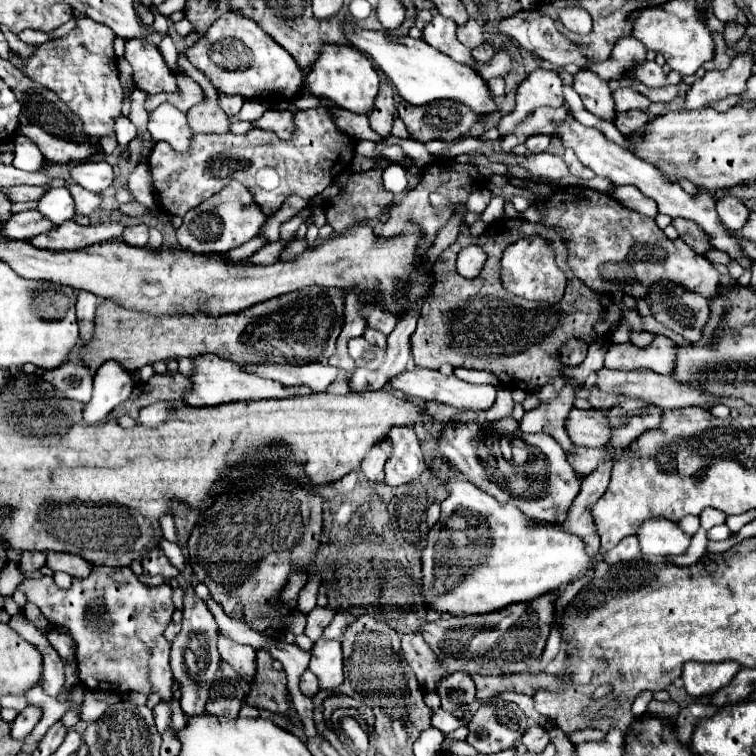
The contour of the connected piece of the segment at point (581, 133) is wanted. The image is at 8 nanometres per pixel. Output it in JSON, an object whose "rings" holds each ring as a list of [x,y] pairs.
{"rings":[[[568,117],[564,125],[560,125],[558,129],[558,135],[562,137],[562,143],[564,147],[570,147],[576,151],[578,159],[590,167],[596,175],[600,177],[606,177],[610,179],[614,185],[634,185],[638,187],[646,197],[654,199],[656,205],[658,205],[658,213],[666,213],[670,217],[684,217],[684,219],[690,219],[694,221],[710,239],[710,245],[714,249],[720,249],[720,251],[726,251],[734,261],[740,261],[740,259],[750,259],[746,257],[746,253],[742,253],[742,245],[740,245],[740,239],[730,235],[718,213],[716,213],[716,199],[706,193],[706,191],[698,191],[698,195],[690,195],[686,193],[678,183],[672,183],[672,181],[666,181],[664,173],[660,169],[656,169],[654,165],[638,159],[636,155],[632,155],[630,151],[622,149],[620,145],[612,143],[610,139],[606,139],[598,129],[592,129],[592,127],[584,127],[582,123],[578,123],[574,117]]]}

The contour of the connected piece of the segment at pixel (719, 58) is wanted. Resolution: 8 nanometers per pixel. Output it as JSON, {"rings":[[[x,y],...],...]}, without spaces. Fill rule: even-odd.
{"rings":[[[716,37],[716,57],[714,59],[710,59],[706,65],[704,65],[704,69],[720,69],[720,71],[724,71],[724,69],[728,69],[730,67],[730,55],[728,55],[728,47],[726,47],[726,41],[722,39],[722,37]]]}

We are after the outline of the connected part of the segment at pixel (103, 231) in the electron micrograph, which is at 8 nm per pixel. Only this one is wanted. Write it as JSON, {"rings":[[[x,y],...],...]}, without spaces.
{"rings":[[[64,221],[62,225],[54,227],[52,231],[40,233],[32,239],[28,239],[38,249],[50,249],[50,251],[78,251],[86,249],[90,245],[118,239],[124,231],[122,223],[98,223],[82,227],[76,221]]]}

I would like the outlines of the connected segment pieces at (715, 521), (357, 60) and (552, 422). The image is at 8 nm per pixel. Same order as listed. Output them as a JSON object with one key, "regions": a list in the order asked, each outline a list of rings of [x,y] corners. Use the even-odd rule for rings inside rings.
{"regions":[[[[704,509],[700,515],[702,515],[702,517],[700,517],[702,527],[704,527],[706,531],[708,531],[710,527],[724,524],[726,521],[726,515],[724,515],[722,511],[716,511],[716,509]]],[[[324,45],[316,65],[306,75],[306,87],[316,97],[326,97],[332,103],[336,103],[340,109],[352,111],[352,113],[370,113],[374,109],[374,99],[378,95],[378,73],[374,65],[354,47],[346,45]]],[[[568,379],[566,387],[562,389],[562,393],[556,399],[552,399],[548,403],[540,403],[532,411],[526,411],[524,417],[518,421],[518,429],[522,433],[548,433],[562,445],[562,449],[566,453],[572,453],[572,449],[576,445],[570,441],[570,437],[564,429],[564,423],[566,423],[570,409],[574,407],[574,391],[578,387],[582,387],[582,383]]]]}

